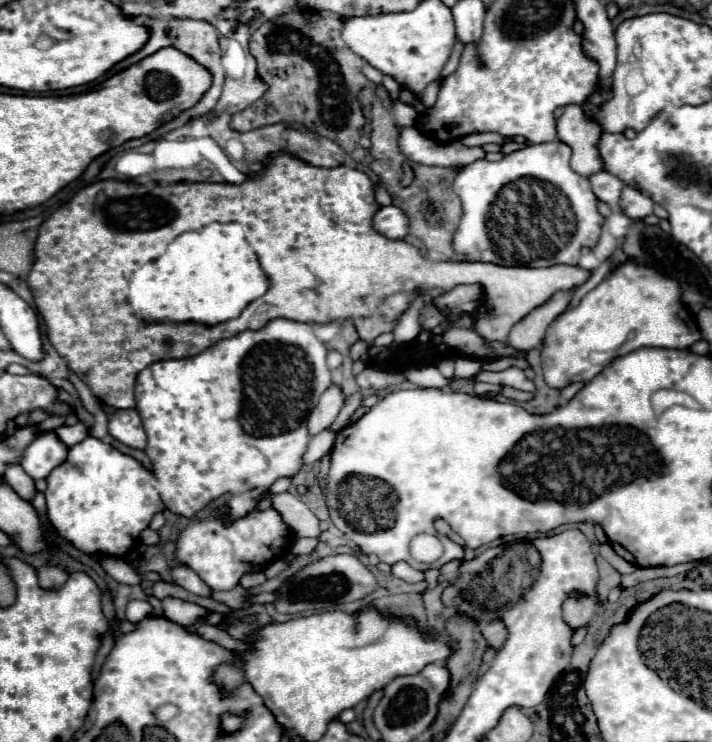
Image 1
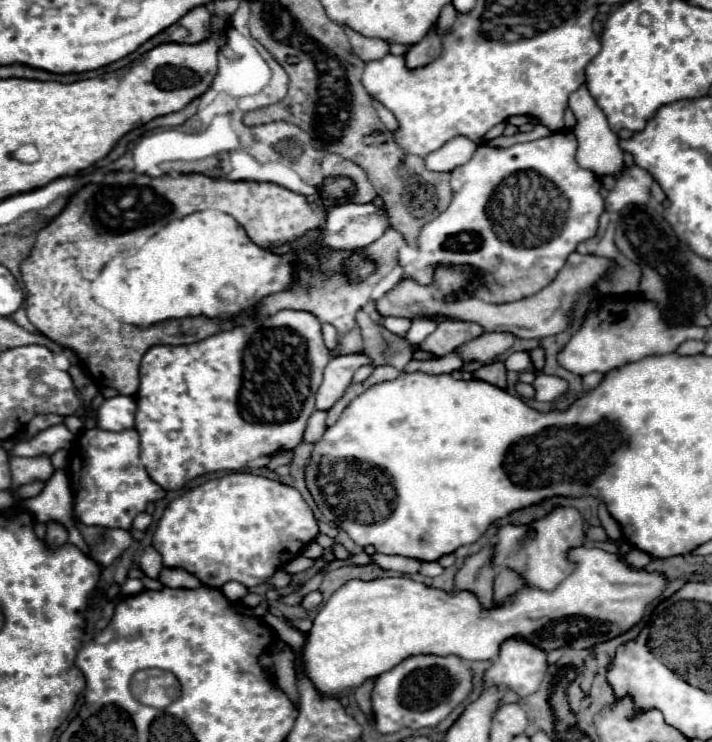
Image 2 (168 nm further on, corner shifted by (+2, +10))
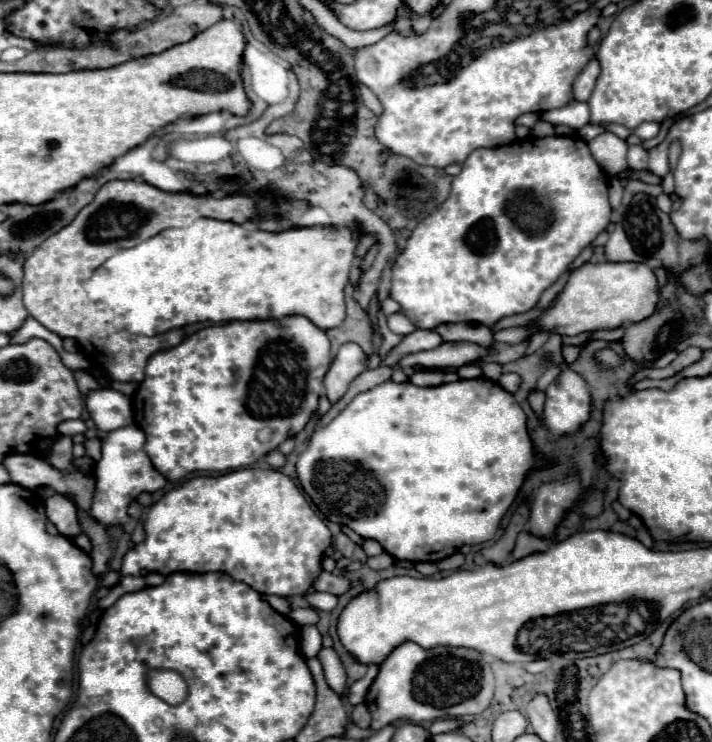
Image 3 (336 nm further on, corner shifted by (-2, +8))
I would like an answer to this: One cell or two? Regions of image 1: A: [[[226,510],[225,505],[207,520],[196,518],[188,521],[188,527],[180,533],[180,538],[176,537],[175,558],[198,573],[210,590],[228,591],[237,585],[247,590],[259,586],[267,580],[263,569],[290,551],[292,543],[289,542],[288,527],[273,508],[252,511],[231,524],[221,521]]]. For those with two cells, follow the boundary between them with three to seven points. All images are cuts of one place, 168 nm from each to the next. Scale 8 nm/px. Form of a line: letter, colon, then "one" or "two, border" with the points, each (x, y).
A: two, border (262, 570), (248, 570), (238, 580), (239, 584)

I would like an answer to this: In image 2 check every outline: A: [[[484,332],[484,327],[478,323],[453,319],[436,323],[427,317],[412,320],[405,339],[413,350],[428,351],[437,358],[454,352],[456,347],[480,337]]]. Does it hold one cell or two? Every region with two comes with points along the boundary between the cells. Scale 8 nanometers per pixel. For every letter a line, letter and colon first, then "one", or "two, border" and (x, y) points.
A: two, border (438, 323), (433, 331), (412, 347)

